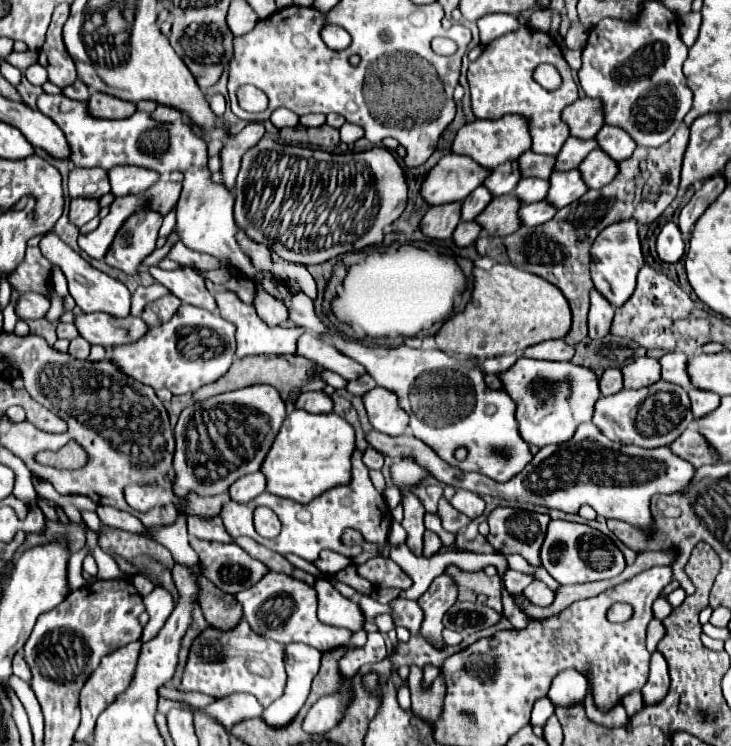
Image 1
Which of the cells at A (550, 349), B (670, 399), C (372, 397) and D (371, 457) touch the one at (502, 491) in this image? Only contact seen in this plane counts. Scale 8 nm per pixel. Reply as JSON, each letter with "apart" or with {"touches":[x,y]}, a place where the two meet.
{"A":"apart","B":{"touches":[623,442]},"C":{"touches":[389,434]},"D":{"touches":[376,450]}}

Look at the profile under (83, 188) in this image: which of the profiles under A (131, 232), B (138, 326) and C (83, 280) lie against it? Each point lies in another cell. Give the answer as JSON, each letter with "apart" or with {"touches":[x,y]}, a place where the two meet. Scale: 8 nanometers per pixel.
{"A":"apart","B":"apart","C":"apart"}

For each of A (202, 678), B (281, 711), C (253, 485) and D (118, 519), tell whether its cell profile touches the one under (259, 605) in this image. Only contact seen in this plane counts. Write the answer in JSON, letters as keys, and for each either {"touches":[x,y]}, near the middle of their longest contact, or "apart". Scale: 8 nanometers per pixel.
{"A":{"touches":[261,634]},"B":{"touches":[306,644]},"C":"apart","D":"apart"}

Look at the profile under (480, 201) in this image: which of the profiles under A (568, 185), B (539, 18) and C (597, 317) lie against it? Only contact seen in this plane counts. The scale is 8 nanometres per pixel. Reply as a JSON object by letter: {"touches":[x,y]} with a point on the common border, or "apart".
{"A":"apart","B":"apart","C":"apart"}

